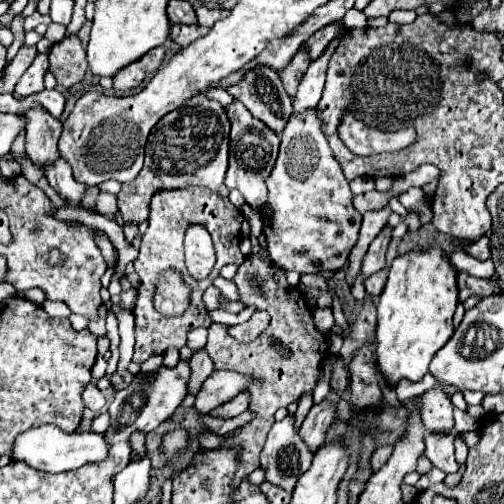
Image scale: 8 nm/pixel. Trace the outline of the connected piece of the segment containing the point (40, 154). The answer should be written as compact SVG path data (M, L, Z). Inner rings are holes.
M32 106L26 112L26 154L28 158L44 166L46 162L56 160L58 138L62 132L62 122L50 116L42 106Z

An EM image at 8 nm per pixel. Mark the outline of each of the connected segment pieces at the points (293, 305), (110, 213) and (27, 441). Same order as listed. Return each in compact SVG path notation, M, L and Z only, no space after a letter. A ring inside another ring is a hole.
M252 254L238 268L236 284L240 290L240 300L246 308L256 306L256 308L268 310L270 325L258 336L258 342L248 342L248 344L236 342L226 332L226 328L220 324L210 326L210 330L208 330L206 352L212 358L214 368L216 370L220 370L220 368L236 370L250 378L246 392L250 394L248 410L254 412L254 418L248 424L230 432L232 438L228 438L220 444L220 448L238 450L240 466L234 472L234 480L232 480L234 488L252 470L256 470L258 454L262 450L262 442L266 440L266 430L270 430L270 426L274 424L274 412L292 402L298 402L300 396L304 396L304 394L312 394L314 386L318 384L320 364L326 360L326 354L328 354L328 340L316 330L314 320L312 320L312 310L308 308L302 294L286 282L282 268L268 264L262 258L258 258L256 254ZM252 278L258 278L258 282L262 282L260 288L250 286Z
M100 192L97 198L97 210L104 217L115 222L115 214L118 212L116 195Z
M42 424L42 426L34 426L34 428L18 434L18 438L12 444L10 458L16 462L28 464L34 470L56 474L56 472L74 470L76 466L84 466L88 462L98 462L98 460L106 458L106 454L108 454L108 450L106 450L106 440L102 438L102 434L96 434L96 432L66 434L66 432L58 430L58 426L54 426L54 424Z

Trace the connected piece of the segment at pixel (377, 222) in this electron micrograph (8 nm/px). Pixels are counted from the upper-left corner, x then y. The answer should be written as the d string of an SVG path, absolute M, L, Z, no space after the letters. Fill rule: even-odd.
M390 208L386 210L378 210L378 212L366 212L364 214L364 220L362 220L362 228L360 228L360 238L348 258L348 270L346 270L346 280L348 284L354 280L354 274L358 274L358 266L362 264L362 258L370 246L370 242L382 232L382 228L386 226L388 222L388 216L390 216Z

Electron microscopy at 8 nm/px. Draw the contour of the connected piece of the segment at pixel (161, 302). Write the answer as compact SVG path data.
M166 270L158 274L154 292L154 308L162 316L180 316L190 304L190 286L182 280L178 270Z

